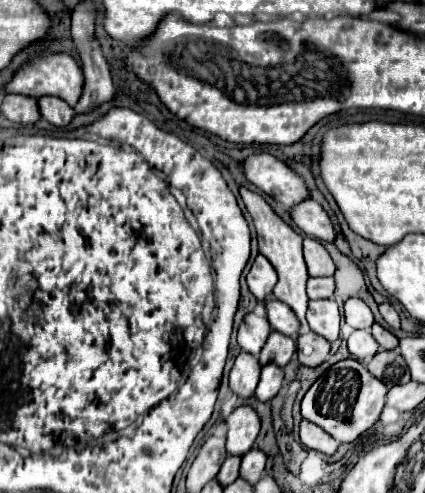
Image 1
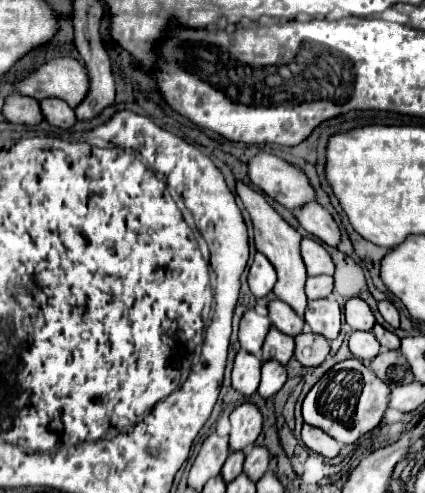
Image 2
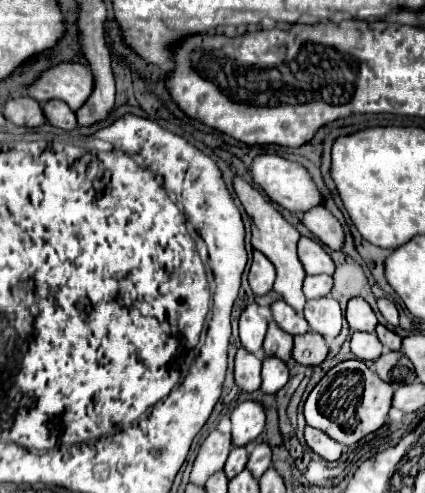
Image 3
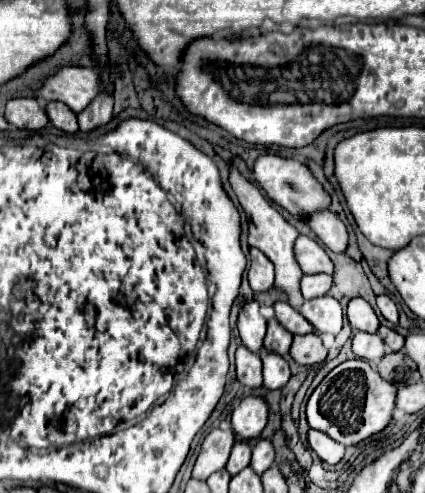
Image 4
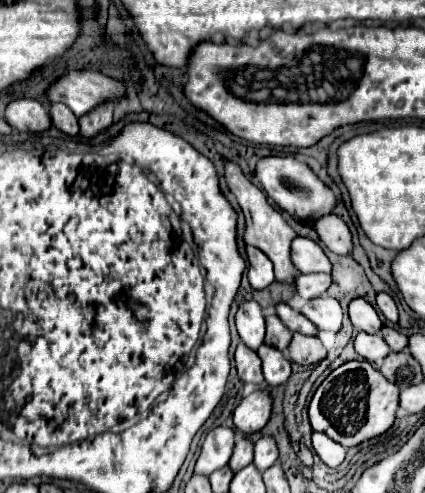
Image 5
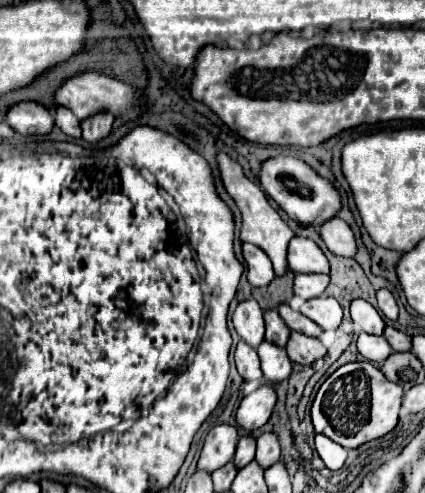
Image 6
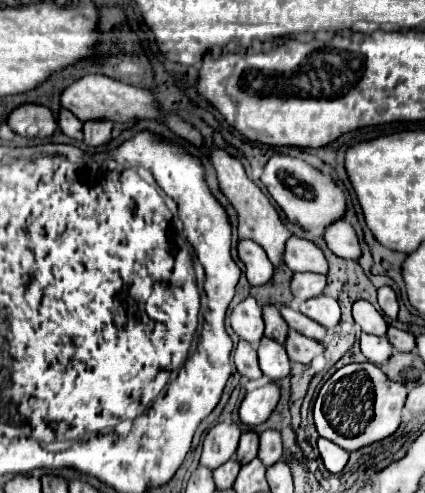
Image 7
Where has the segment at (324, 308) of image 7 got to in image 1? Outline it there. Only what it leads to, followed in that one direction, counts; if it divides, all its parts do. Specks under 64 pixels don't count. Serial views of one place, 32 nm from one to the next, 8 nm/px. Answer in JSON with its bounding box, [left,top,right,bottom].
[306,298,340,342]

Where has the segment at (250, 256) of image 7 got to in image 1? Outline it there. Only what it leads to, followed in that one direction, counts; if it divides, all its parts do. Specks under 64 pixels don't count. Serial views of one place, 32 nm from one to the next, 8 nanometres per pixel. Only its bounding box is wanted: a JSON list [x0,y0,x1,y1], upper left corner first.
[248,254,278,300]

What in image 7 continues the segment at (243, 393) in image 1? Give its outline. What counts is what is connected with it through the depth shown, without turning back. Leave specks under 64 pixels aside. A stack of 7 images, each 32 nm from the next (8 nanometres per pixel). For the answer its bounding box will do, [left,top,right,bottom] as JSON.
[234,340,262,380]

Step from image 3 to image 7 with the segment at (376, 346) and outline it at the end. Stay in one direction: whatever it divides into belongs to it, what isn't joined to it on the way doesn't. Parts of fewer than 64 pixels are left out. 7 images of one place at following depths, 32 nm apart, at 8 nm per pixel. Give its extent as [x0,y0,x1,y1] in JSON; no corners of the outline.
[360,334,394,366]

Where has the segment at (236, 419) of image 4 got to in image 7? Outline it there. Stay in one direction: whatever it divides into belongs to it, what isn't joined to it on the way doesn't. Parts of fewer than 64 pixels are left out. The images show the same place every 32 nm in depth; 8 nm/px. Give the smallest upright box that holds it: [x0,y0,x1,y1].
[238,382,280,430]

